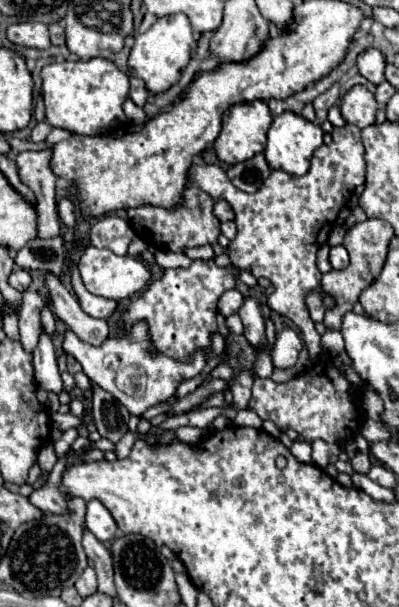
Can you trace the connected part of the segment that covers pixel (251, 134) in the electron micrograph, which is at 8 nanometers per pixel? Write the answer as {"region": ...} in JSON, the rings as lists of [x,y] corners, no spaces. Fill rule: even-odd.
{"region":[[[264,100],[242,102],[242,104],[230,106],[224,112],[222,130],[214,142],[218,158],[226,164],[238,164],[238,162],[252,158],[256,152],[262,152],[266,148],[266,132],[270,128],[270,124],[272,124],[272,114],[270,114],[270,108]]]}

